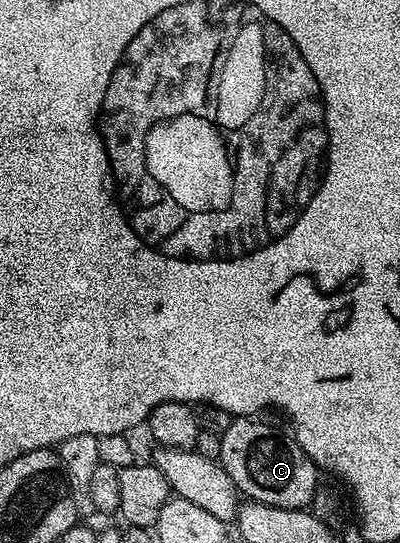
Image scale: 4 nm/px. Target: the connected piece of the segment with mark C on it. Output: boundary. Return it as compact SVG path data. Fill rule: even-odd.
M250 416L235 417L234 423L228 428L228 432L221 434L222 457L220 461L228 472L228 476L232 476L232 480L238 486L239 491L247 499L289 510L301 510L309 507L314 501L315 492L320 489L319 467L315 466L313 460L303 452L301 444L294 441L289 433L281 434L280 431L273 430L266 422L254 421L258 420Z

